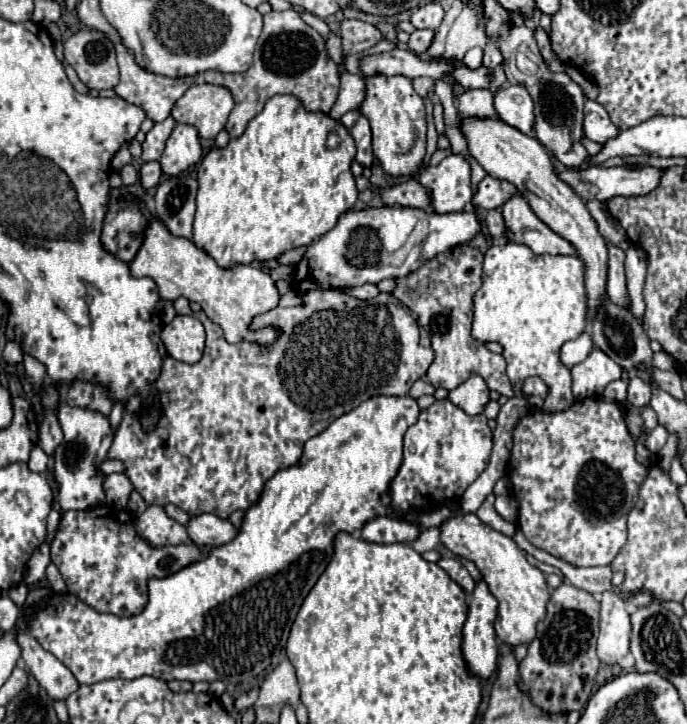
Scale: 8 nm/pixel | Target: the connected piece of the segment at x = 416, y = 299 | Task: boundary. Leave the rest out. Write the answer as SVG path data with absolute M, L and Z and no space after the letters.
M459 244L425 262L417 272L399 278L393 296L417 314L419 324L427 330L431 338L435 360L427 370L427 380L435 388L453 390L459 384L463 384L469 376L477 374L485 380L489 390L495 390L509 398L513 396L513 390L505 374L505 358L501 354L489 352L483 342L471 336L473 296L483 282L481 276L483 254L469 244Z

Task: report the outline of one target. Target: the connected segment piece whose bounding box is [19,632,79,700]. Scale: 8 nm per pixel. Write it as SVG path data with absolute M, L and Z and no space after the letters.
M27 632L19 634L19 646L27 668L53 700L65 700L79 688L79 682L75 680L71 670L61 664L51 652L43 650L39 642Z

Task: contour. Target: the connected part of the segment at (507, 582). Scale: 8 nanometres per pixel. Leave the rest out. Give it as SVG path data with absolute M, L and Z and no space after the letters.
M475 514L453 516L439 526L439 532L441 532L441 542L453 554L475 562L475 566L483 574L491 594L499 600L495 630L497 630L497 636L501 638L501 642L505 642L509 646L529 644L535 638L537 622L541 622L547 614L545 606L549 602L549 586L545 582L543 572L527 562L525 554L519 550L519 546L513 542L513 538L483 524Z

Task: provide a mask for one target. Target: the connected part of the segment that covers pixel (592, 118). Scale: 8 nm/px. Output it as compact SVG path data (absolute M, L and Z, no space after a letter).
M585 100L585 110L583 110L583 134L589 140L595 140L599 144L607 142L609 138L615 138L619 134L619 128L613 126L609 120L607 110L595 102L595 100Z

